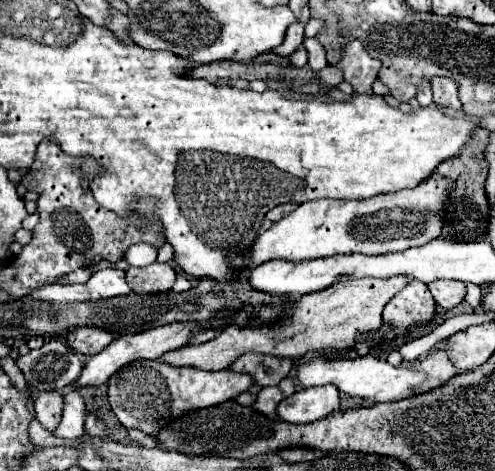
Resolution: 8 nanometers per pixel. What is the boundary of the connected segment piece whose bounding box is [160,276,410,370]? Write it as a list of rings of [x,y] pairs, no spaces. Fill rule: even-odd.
[[[392,276],[392,278],[340,278],[332,286],[300,296],[296,306],[292,306],[282,324],[274,328],[248,330],[226,326],[220,330],[214,340],[204,344],[188,344],[178,350],[166,352],[160,360],[172,366],[194,366],[200,370],[224,370],[232,360],[236,360],[244,352],[262,352],[272,356],[288,356],[298,358],[310,350],[322,348],[348,348],[354,342],[356,332],[378,330],[382,324],[382,310],[388,300],[398,294],[406,284],[408,276]]]

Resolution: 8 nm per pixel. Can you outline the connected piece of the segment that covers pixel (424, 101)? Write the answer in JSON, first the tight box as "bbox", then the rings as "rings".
{"bbox":[416,78,432,106],"rings":[[[422,78],[422,80],[420,80],[416,100],[420,102],[420,106],[428,106],[428,104],[432,102],[432,88],[430,88],[430,82],[428,82],[426,78]]]}

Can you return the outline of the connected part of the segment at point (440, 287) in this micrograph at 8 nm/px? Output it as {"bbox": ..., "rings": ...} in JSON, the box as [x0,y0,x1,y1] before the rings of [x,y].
{"bbox":[428,280,464,310],"rings":[[[434,280],[428,284],[434,300],[446,308],[446,310],[452,310],[456,308],[462,300],[464,300],[464,282],[460,280]]]}

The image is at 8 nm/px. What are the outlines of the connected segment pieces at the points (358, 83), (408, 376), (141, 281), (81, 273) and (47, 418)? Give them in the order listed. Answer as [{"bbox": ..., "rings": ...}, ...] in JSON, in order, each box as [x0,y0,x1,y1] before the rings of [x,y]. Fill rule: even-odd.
[{"bbox":[336,40,382,92],"rings":[[[350,40],[342,48],[342,56],[336,62],[336,68],[342,70],[344,82],[348,82],[354,88],[354,92],[370,92],[370,86],[376,80],[382,62],[378,58],[372,58],[364,50],[362,42]]]},{"bbox":[298,354,428,402],"rings":[[[372,354],[364,358],[354,358],[354,360],[312,360],[308,364],[298,366],[298,380],[302,382],[304,388],[310,386],[324,386],[332,384],[340,392],[368,400],[368,402],[394,402],[394,400],[404,400],[416,396],[416,388],[420,388],[428,376],[422,370],[412,368],[410,364],[400,364],[400,366],[390,366],[384,358],[376,358]]]},{"bbox":[126,262,176,294],"rings":[[[154,262],[144,268],[134,268],[130,266],[126,272],[126,282],[136,294],[156,294],[156,292],[166,292],[172,288],[176,280],[176,272],[170,264]]]},{"bbox":[59,268,93,284],"rings":[[[79,268],[75,272],[70,273],[67,276],[63,276],[59,279],[59,284],[76,284],[76,283],[84,283],[87,282],[90,276],[92,276],[93,272],[90,270],[90,268]]]},{"bbox":[34,392,62,432],"rings":[[[40,392],[34,400],[34,416],[36,420],[50,432],[60,422],[62,414],[62,394],[60,392]]]}]

